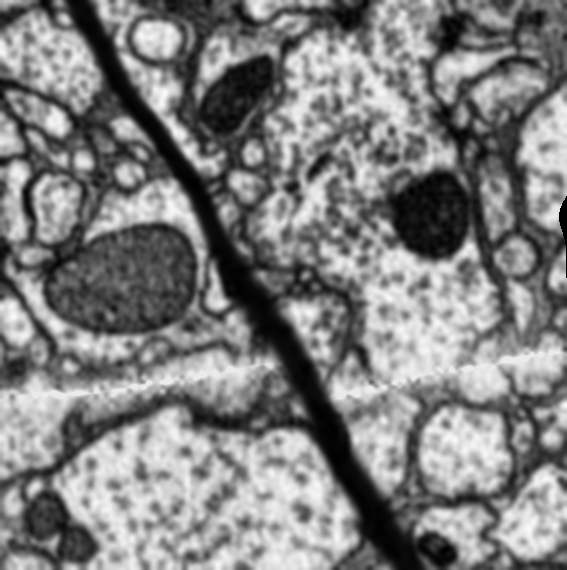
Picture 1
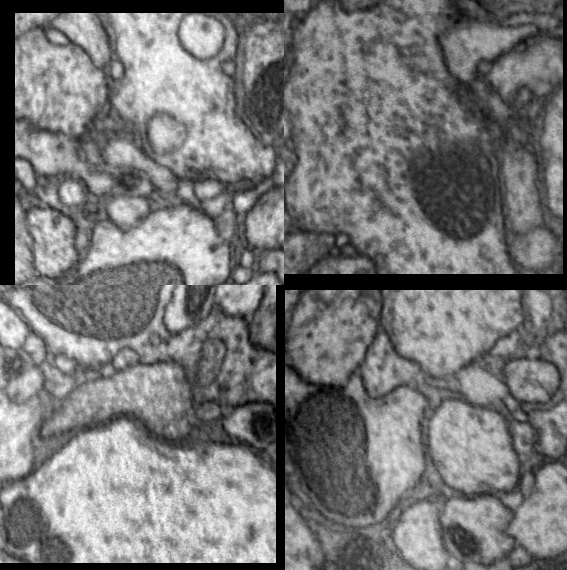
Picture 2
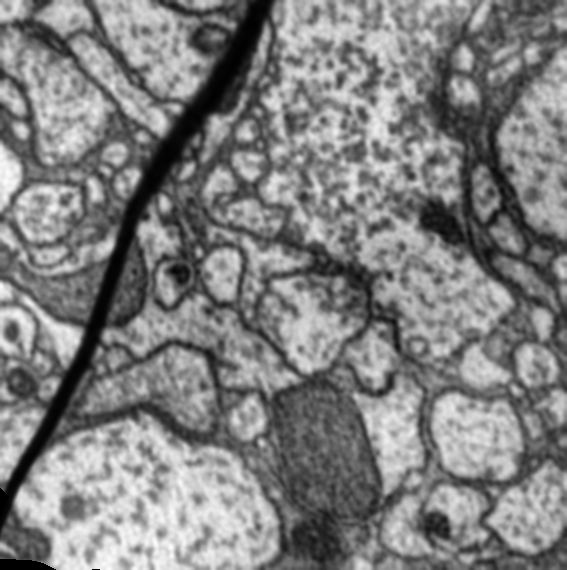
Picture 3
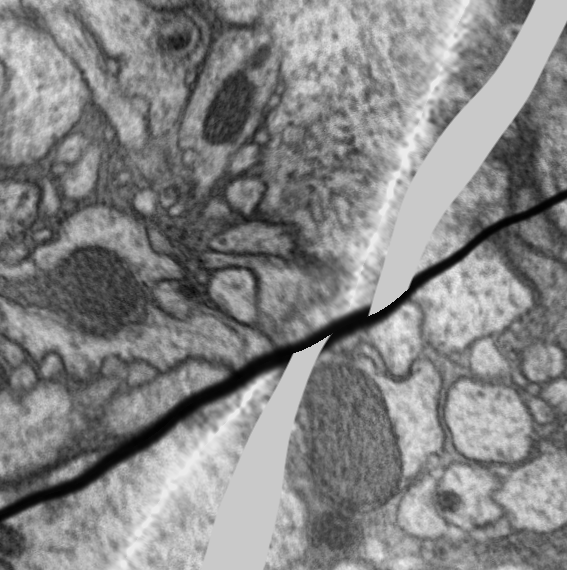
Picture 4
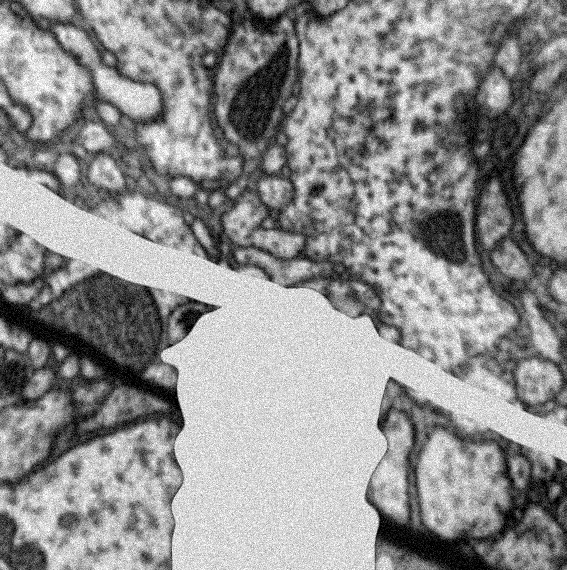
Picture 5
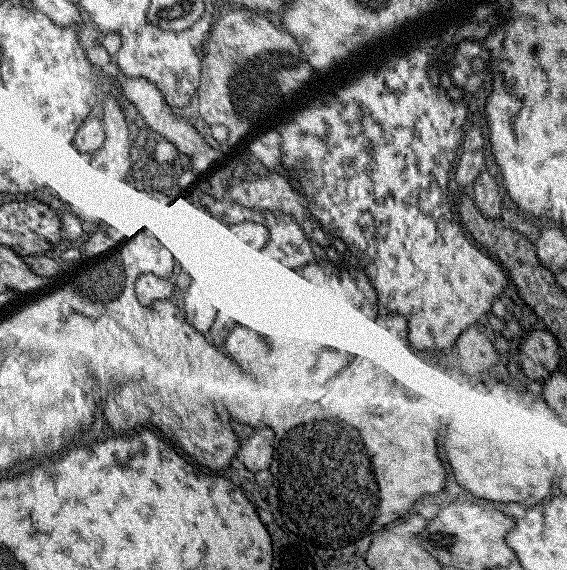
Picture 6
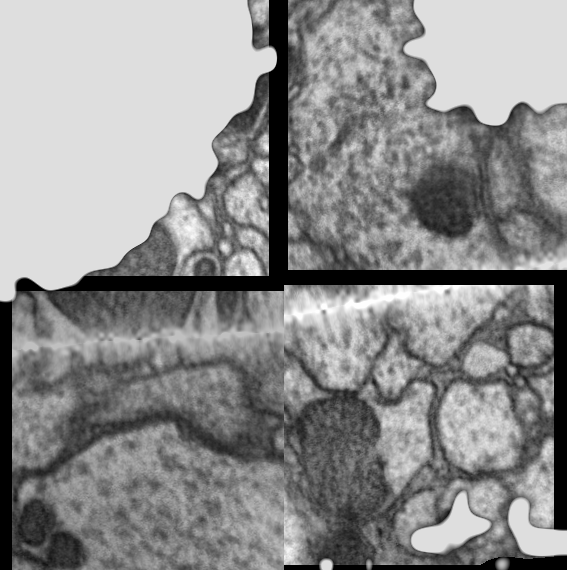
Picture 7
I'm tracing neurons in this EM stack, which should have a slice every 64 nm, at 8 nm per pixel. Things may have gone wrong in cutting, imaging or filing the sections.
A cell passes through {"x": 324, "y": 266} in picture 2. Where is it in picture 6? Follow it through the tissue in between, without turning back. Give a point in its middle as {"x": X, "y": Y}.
{"x": 299, "y": 353}

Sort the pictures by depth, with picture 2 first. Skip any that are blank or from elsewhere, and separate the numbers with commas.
2, 1, 7, 5, 3, 4, 6

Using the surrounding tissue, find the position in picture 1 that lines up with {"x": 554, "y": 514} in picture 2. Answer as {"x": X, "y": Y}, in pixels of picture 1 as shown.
{"x": 546, "y": 516}

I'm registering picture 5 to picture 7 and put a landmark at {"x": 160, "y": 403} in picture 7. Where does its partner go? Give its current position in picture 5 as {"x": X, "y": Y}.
{"x": 141, "y": 404}

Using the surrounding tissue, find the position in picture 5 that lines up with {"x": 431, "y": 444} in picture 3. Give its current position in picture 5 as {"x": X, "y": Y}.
{"x": 419, "y": 500}

